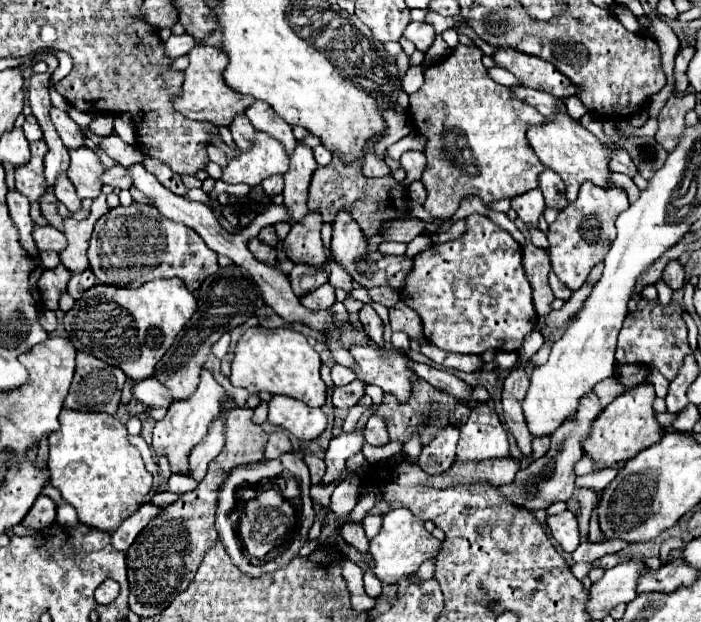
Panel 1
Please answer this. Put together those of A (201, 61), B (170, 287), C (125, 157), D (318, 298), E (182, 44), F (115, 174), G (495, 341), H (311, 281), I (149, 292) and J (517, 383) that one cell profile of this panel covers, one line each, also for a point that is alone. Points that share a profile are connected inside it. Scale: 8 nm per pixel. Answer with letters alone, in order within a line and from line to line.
A
B I
C
D
E
F
G
H
J

